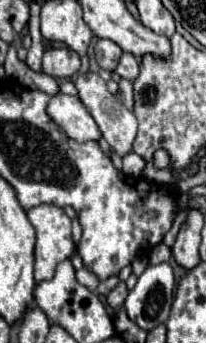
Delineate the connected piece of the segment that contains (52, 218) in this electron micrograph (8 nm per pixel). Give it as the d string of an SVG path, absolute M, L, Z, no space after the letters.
M37 205L27 211L31 225L37 231L35 243L35 281L49 281L57 265L69 259L75 251L71 239L71 219L61 207Z

